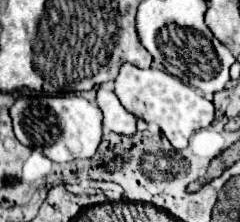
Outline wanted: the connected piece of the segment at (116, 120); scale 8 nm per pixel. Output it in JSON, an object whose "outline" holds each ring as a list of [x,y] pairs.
{"outline":[[[106,82],[98,88],[96,104],[100,106],[100,110],[104,114],[104,118],[102,118],[104,128],[108,128],[116,134],[122,134],[122,136],[132,136],[136,132],[136,118],[122,108],[110,82]]]}

